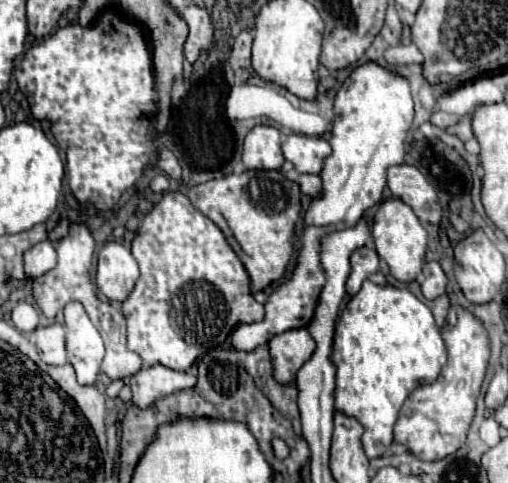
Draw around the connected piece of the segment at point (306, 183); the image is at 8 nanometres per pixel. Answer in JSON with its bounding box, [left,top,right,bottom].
[298,175,322,199]

